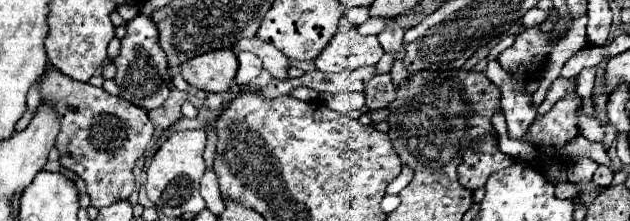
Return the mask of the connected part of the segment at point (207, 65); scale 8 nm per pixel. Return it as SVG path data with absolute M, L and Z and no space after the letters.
M232 49L210 51L188 59L180 65L182 77L194 87L206 93L224 93L234 81L238 71L238 59Z

